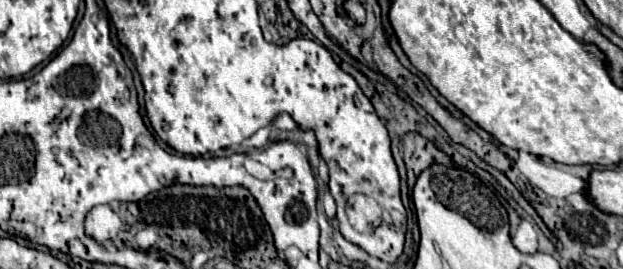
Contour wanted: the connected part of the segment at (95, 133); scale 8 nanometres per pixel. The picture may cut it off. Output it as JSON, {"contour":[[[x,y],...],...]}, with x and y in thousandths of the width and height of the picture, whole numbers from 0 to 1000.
{"contour":[[[140,409],[130,431],[130,468],[124,483],[124,513],[136,543],[169,550],[188,543],[197,506],[197,468],[162,409]]]}

